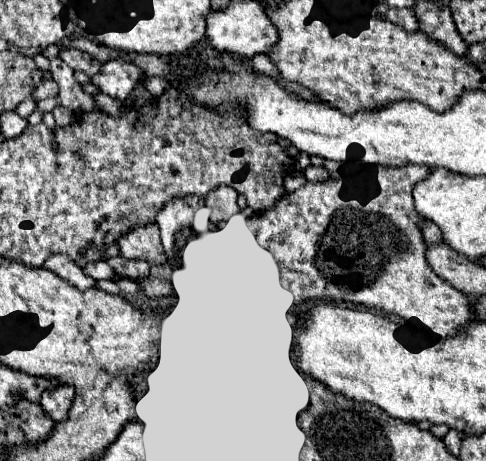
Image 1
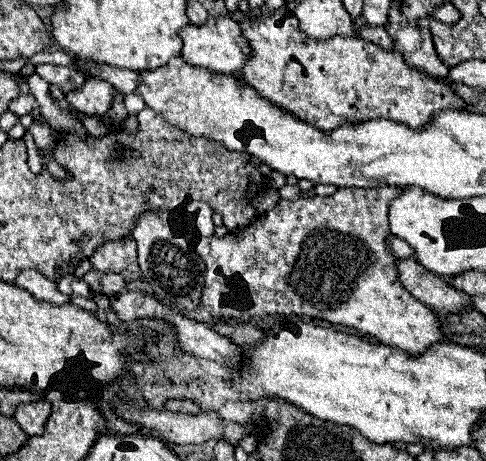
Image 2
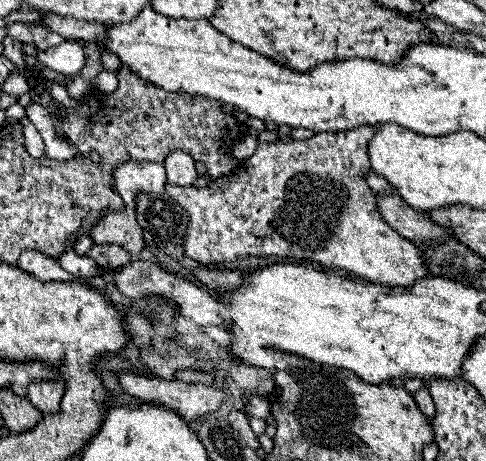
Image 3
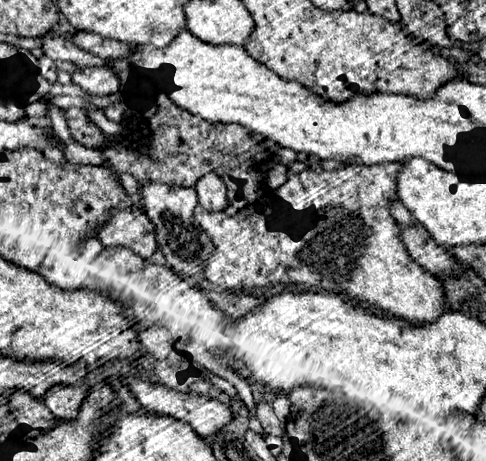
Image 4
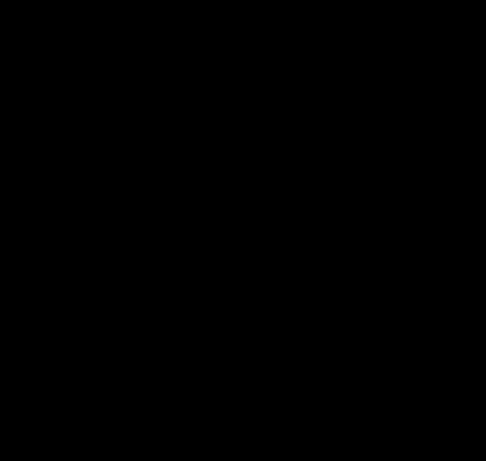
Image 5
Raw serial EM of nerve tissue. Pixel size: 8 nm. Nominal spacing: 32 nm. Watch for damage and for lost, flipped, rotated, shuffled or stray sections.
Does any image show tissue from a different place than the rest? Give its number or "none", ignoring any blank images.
none

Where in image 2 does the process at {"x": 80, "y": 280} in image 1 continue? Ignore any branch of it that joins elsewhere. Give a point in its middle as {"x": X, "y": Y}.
{"x": 42, "y": 289}

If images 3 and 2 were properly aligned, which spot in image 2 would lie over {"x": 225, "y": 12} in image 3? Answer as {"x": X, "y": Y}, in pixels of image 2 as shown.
{"x": 251, "y": 64}

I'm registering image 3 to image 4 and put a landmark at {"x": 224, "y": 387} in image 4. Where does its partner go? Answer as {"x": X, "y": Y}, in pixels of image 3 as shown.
{"x": 206, "y": 372}

